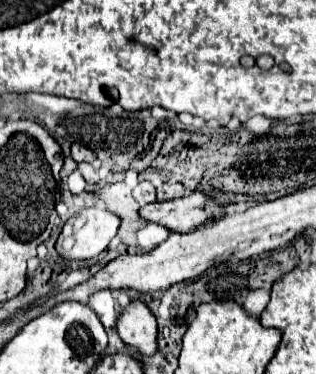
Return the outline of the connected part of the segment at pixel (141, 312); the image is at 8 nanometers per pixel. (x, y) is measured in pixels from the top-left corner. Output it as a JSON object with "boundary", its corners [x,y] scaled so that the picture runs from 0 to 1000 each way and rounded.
{"boundary":[[[408,805],[383,832],[364,880],[377,901],[446,949],[484,949],[497,939],[497,858],[453,805]]]}

